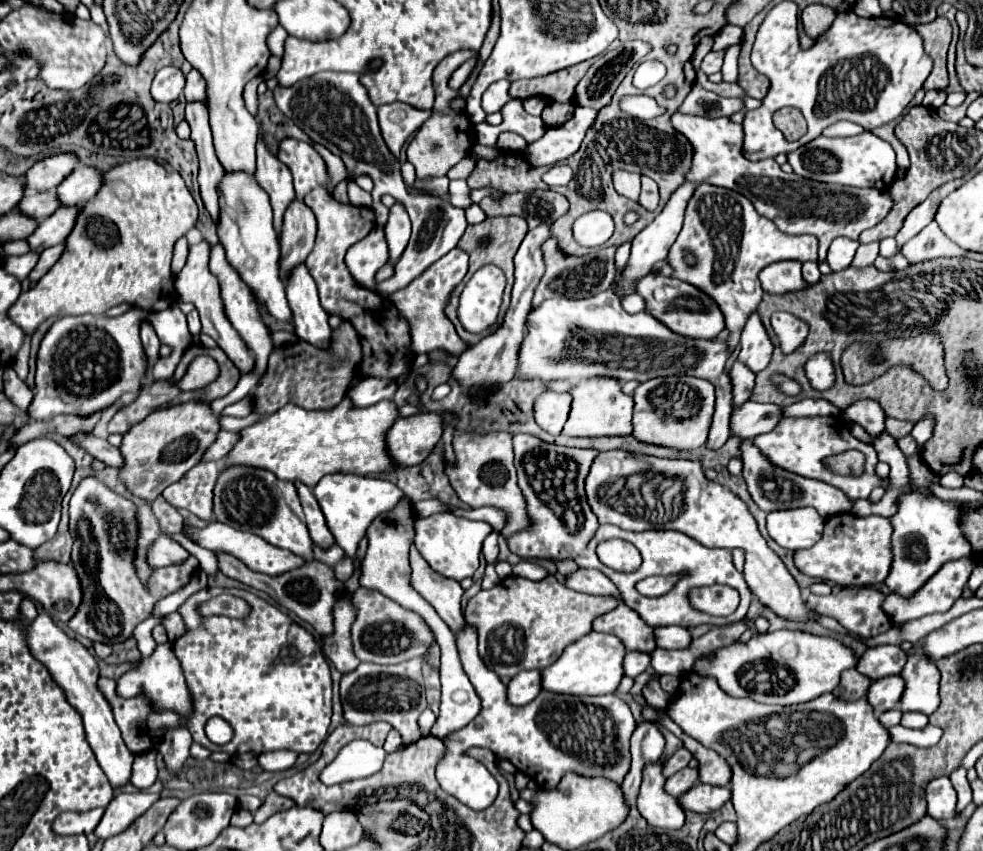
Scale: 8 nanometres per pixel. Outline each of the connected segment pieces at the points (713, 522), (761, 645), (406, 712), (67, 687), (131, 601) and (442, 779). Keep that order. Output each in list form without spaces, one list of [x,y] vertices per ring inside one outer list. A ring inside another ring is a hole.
[[[623,449],[603,451],[595,457],[585,483],[587,499],[599,523],[613,523],[625,531],[645,529],[675,529],[687,533],[707,547],[743,549],[745,551],[745,581],[753,595],[773,609],[777,615],[789,621],[815,619],[809,607],[803,603],[801,589],[791,577],[783,561],[769,549],[767,541],[757,529],[757,521],[749,513],[745,501],[731,493],[723,485],[709,481],[699,461],[689,459],[661,459],[651,455],[637,455]],[[611,487],[623,487],[619,499],[623,507],[615,507],[609,499]],[[631,489],[631,491],[629,491]],[[661,509],[661,525],[659,525]]]
[[[781,629],[781,631],[773,631],[773,633],[755,635],[747,643],[731,643],[727,647],[719,647],[711,655],[697,657],[695,663],[693,663],[693,673],[701,675],[701,677],[715,679],[719,683],[719,687],[731,697],[749,697],[749,699],[753,699],[757,703],[783,705],[785,707],[785,705],[807,703],[807,701],[817,699],[823,693],[833,691],[839,685],[841,671],[851,669],[855,665],[857,665],[857,657],[855,657],[853,649],[845,647],[837,639],[811,635],[811,633],[803,633],[803,631]],[[765,661],[785,665],[787,669],[767,667]],[[743,667],[747,667],[747,671],[749,671],[747,673],[749,675],[747,689],[741,687],[741,683],[739,683],[739,671]],[[765,669],[773,669],[775,673],[781,673],[781,675],[771,677],[769,683],[771,683],[773,689],[767,689],[769,693],[759,693],[757,691],[757,673],[761,673]]]
[[[409,659],[399,665],[361,663],[355,671],[343,675],[341,703],[343,703],[345,719],[351,725],[371,725],[375,721],[385,721],[401,733],[405,745],[419,741],[423,735],[417,725],[417,719],[427,707],[421,659]]]
[[[41,611],[39,617],[29,625],[27,643],[29,643],[29,649],[31,649],[33,657],[37,657],[49,669],[55,683],[65,691],[67,701],[81,713],[83,723],[85,723],[87,741],[89,741],[101,769],[105,771],[109,783],[113,785],[113,789],[127,783],[129,777],[131,777],[131,765],[133,765],[135,755],[123,743],[121,731],[113,721],[111,705],[97,687],[99,665],[97,665],[95,657],[77,639],[71,639],[63,629],[59,629],[53,623],[53,619],[49,617],[49,613],[45,613],[45,611]]]
[[[85,477],[69,503],[69,531],[73,535],[73,563],[77,569],[77,575],[81,577],[81,587],[85,589],[85,601],[81,603],[81,609],[77,615],[67,623],[77,635],[83,635],[91,639],[93,643],[107,643],[117,645],[131,637],[133,629],[151,615],[153,605],[181,589],[195,569],[199,567],[199,561],[195,557],[189,557],[181,565],[163,567],[157,569],[151,577],[151,587],[145,589],[137,577],[137,569],[133,565],[135,561],[135,549],[137,549],[137,507],[113,493],[109,487],[105,487],[97,477]],[[117,517],[121,525],[109,525],[109,521]]]
[[[469,623],[455,635],[457,651],[461,657],[461,665],[473,683],[479,699],[481,713],[463,729],[449,733],[445,743],[445,753],[437,763],[437,781],[443,791],[453,795],[455,785],[459,793],[453,795],[467,807],[485,809],[495,801],[499,785],[479,761],[467,757],[467,749],[471,747],[487,747],[497,757],[511,761],[521,773],[527,773],[531,779],[539,783],[541,789],[553,789],[559,785],[563,775],[577,773],[583,777],[605,777],[617,785],[623,783],[629,767],[629,739],[637,727],[627,703],[617,695],[601,695],[601,697],[579,697],[579,695],[561,695],[541,691],[537,699],[523,707],[515,707],[507,701],[507,685],[499,679],[497,673],[487,669],[477,651],[477,629]],[[535,723],[535,737],[533,737]],[[557,757],[559,757],[559,773],[557,773]]]

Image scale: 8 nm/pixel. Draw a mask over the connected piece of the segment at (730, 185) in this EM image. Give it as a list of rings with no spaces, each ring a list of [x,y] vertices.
[[[675,113],[671,123],[695,147],[693,169],[685,177],[687,181],[711,183],[733,191],[741,191],[751,199],[757,213],[771,219],[777,225],[777,229],[789,235],[803,235],[803,233],[815,235],[819,241],[821,261],[825,259],[827,249],[835,237],[843,235],[849,239],[857,239],[865,229],[871,229],[879,221],[883,221],[893,207],[893,199],[889,191],[879,191],[873,187],[857,189],[857,187],[831,185],[831,183],[823,185],[819,181],[805,179],[795,173],[791,175],[785,173],[775,159],[765,159],[757,163],[747,161],[741,155],[743,127],[739,123],[733,123],[729,117],[707,119],[697,115]]]

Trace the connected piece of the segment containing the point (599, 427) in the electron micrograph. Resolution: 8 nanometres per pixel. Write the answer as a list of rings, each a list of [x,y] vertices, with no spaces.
[[[591,377],[581,379],[569,391],[573,395],[571,413],[563,427],[563,435],[571,437],[615,437],[615,435],[631,435],[633,431],[633,397],[621,391],[621,383],[613,377]]]

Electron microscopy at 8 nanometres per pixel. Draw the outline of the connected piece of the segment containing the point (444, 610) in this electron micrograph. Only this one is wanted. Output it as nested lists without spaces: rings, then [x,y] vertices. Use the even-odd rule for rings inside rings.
[[[415,547],[411,549],[411,585],[453,629],[453,633],[457,633],[463,627],[461,585],[453,579],[445,579],[443,575],[435,573]]]

